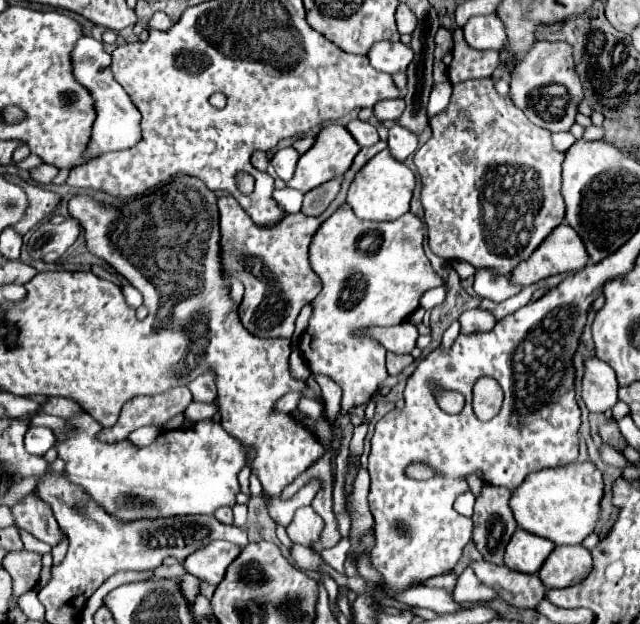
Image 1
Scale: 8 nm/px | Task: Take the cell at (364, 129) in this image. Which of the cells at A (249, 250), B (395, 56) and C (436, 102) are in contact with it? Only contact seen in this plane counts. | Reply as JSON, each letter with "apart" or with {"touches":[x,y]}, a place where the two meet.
{"A":{"touches":[372,145]},"B":"apart","C":"apart"}

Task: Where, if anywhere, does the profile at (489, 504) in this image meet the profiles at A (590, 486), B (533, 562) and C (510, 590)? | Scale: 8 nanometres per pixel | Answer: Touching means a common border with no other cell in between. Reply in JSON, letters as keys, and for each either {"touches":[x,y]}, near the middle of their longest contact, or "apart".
{"A":{"touches":[512,511]},"B":{"touches":[507,544]},"C":{"touches":[492,562]}}

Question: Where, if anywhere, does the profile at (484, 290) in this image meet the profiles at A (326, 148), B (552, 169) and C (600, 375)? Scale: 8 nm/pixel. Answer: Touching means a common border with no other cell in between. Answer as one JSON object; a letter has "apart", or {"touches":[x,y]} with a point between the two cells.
{"A":"apart","B":{"touches":[494,270]},"C":"apart"}

